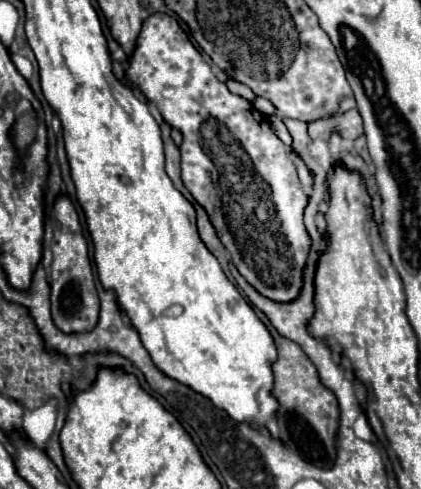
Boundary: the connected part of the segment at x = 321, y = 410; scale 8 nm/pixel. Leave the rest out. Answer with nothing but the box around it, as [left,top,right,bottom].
[259,313,339,469]

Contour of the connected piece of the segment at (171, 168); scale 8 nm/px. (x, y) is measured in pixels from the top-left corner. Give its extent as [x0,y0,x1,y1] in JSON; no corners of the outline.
[159,121,193,203]

